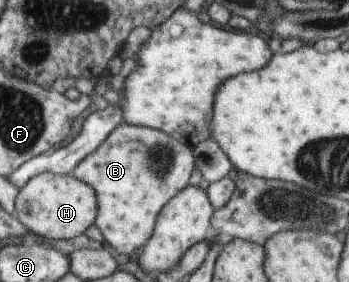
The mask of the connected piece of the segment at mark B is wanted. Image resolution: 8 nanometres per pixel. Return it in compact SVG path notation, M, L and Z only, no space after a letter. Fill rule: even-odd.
M122 123L93 154L78 163L72 175L90 187L98 187L102 211L98 211L95 224L108 245L128 255L152 237L162 207L188 185L194 171L194 158L190 147L166 132Z

